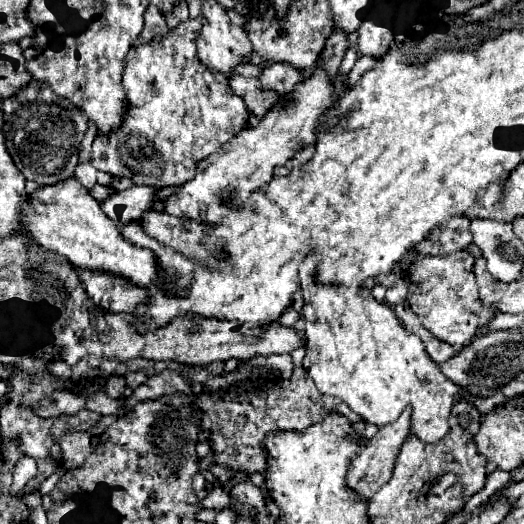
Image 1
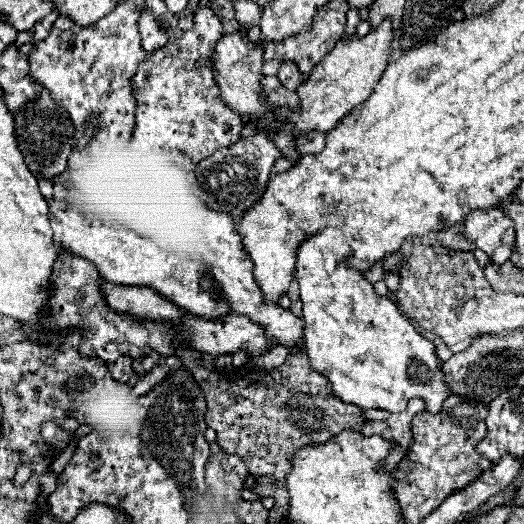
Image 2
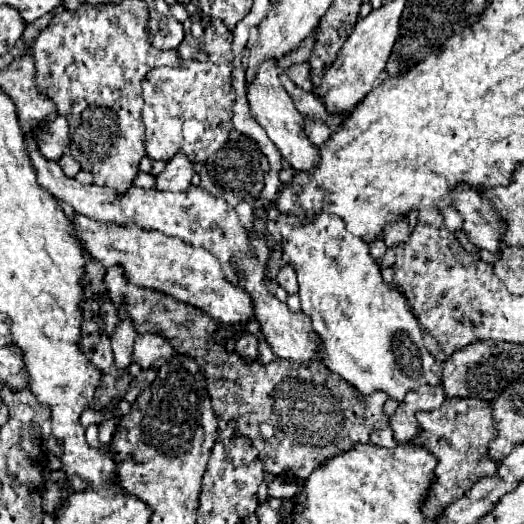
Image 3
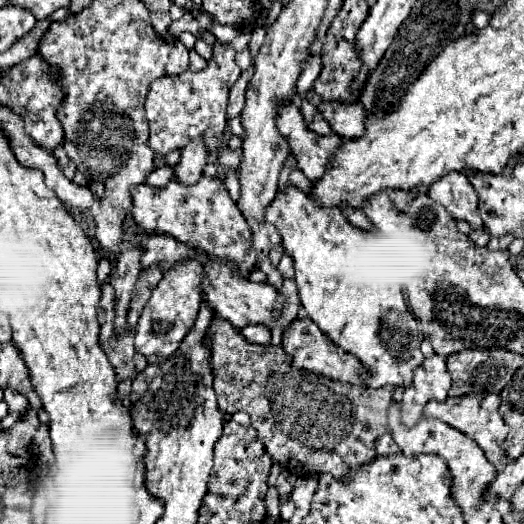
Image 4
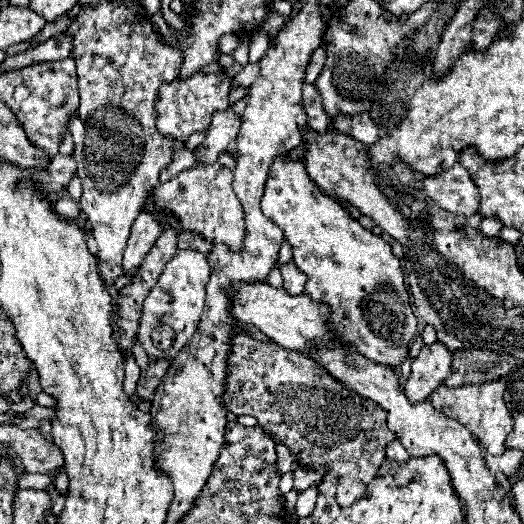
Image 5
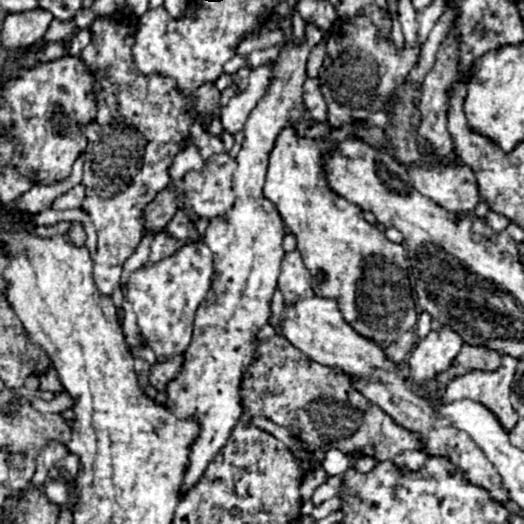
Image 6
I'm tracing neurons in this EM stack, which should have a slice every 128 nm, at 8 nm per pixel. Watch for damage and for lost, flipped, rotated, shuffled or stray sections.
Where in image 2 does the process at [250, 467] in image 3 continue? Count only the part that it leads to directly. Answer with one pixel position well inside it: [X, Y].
[227, 474]

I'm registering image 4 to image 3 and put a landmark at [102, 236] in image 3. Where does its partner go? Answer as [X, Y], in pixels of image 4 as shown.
[102, 236]

